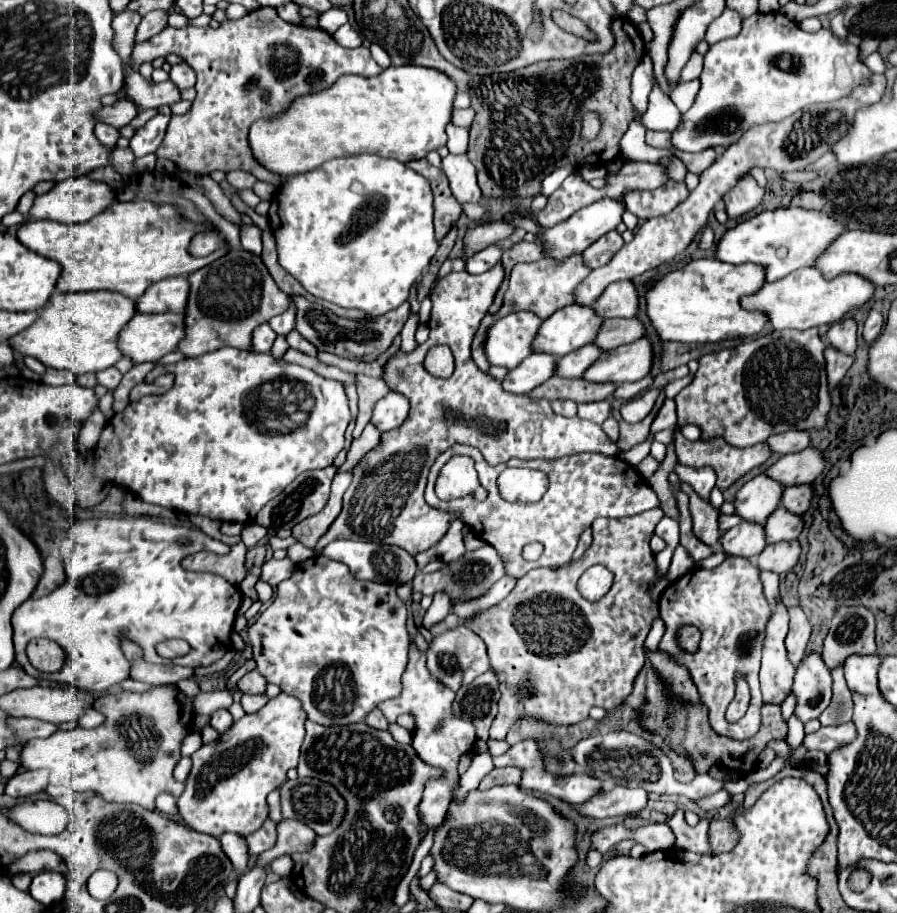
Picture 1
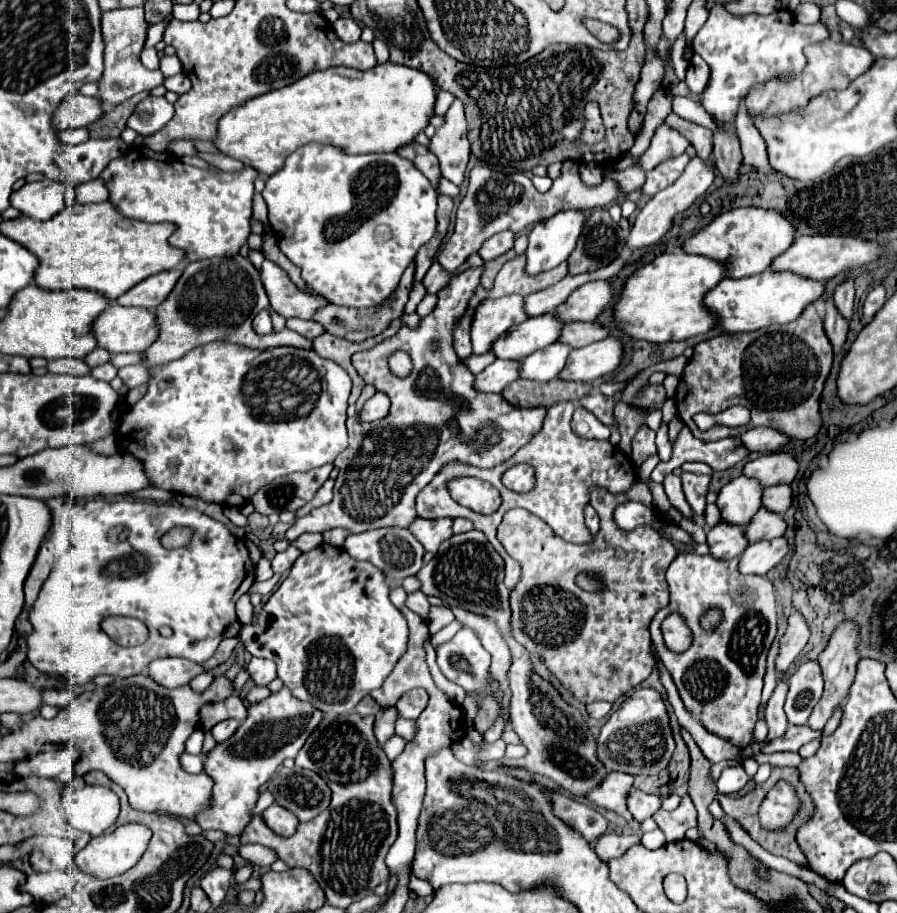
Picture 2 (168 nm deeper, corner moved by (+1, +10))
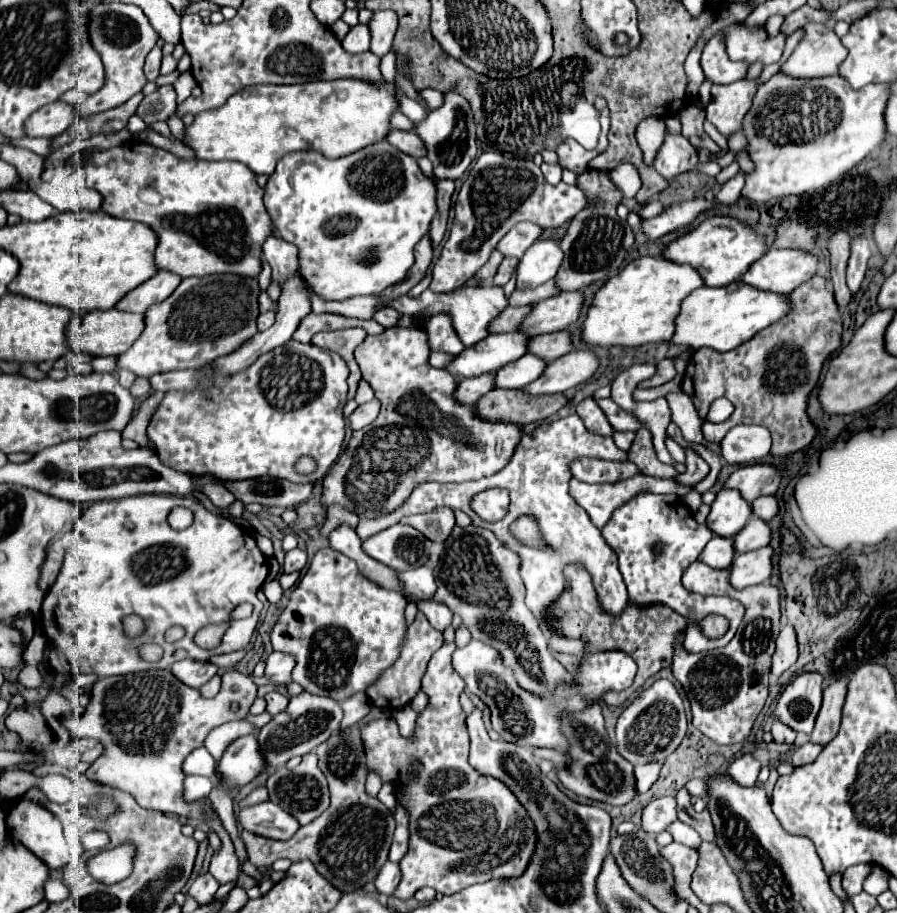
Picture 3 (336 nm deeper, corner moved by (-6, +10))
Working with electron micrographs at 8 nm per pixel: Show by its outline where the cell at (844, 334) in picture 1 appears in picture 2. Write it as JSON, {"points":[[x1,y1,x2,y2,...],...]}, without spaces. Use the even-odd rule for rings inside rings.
{"points":[[845,279,841,285,837,285,833,299,835,299,835,305,839,307,839,311,843,311,843,317,851,319,851,315,853,315,853,299,855,299,853,279]]}

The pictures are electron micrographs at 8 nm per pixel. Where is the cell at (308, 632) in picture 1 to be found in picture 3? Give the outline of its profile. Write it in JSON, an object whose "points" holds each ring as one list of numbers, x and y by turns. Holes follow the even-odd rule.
{"points":[[320,549,304,577,290,593,286,609,280,613,276,625,270,631,270,643,274,651,294,655,296,667,292,671,292,681,300,683,304,691,312,695,330,697,342,703,354,693,366,691,366,687,378,681,386,667,396,663,398,653,402,651,402,643,406,641,404,607,406,599,400,593,388,591,366,579,350,557,334,549]]}

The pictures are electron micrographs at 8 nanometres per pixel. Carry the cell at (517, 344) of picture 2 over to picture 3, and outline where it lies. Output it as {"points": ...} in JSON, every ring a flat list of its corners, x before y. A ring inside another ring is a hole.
{"points":[[522,331,488,335,474,347,466,347,446,369,456,377,476,377,488,371,498,371,506,363,528,353,530,335]]}

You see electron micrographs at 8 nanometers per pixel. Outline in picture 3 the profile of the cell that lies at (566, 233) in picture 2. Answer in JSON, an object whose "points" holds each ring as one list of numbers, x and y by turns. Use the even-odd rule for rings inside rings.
{"points":[[548,237,538,239,522,257,518,265,518,289,528,289,546,283,548,279,554,279,558,273,558,267,562,265,564,251,560,247,560,239]]}

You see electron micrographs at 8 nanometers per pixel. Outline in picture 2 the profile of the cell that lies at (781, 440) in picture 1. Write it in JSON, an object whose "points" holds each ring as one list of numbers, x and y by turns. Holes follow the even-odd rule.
{"points":[[755,427,747,429,739,435,739,441,743,447,747,447,751,453,775,453,779,447,783,447,789,439,783,433,777,433,775,429,767,427]]}

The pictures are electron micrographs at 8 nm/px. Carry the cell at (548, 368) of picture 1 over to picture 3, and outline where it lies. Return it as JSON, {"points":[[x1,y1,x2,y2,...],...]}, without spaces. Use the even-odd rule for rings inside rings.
{"points":[[494,371,492,373,486,373,486,375,478,375,478,377,460,379,454,397,460,403,476,405,478,399,482,399,482,395,486,395,492,389,494,389]]}

